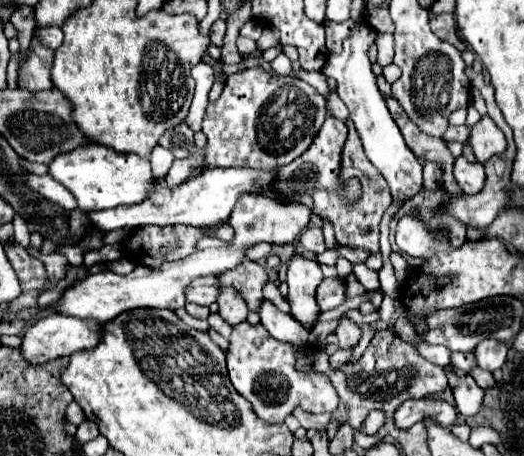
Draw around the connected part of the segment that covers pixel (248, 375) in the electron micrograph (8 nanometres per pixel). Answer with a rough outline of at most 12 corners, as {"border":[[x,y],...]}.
{"border":[[262,324],[232,328],[234,388],[266,424],[298,406],[332,414],[324,374],[298,374],[292,344]]}

